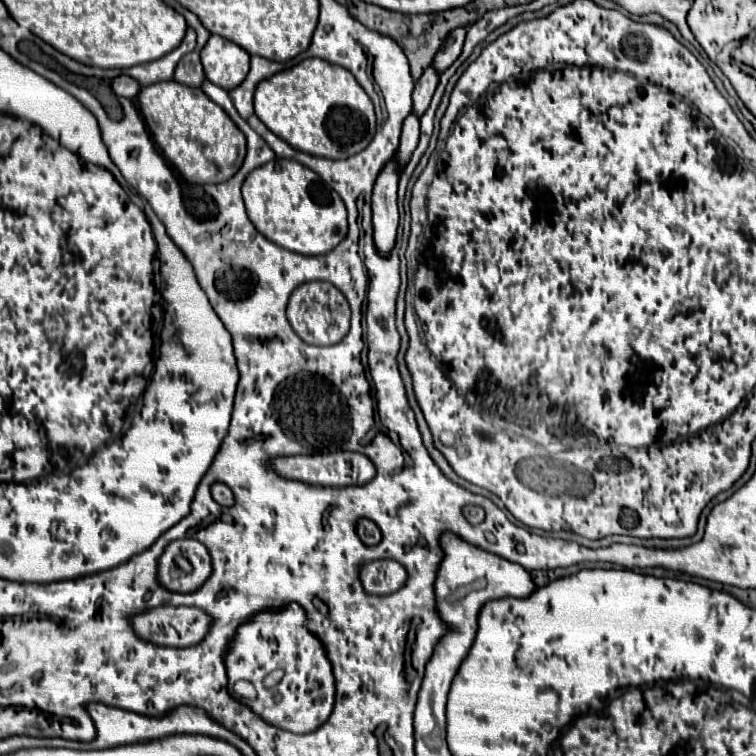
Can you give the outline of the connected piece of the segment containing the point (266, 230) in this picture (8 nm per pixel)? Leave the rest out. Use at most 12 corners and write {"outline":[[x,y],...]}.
{"outline":[[273,159],[243,183],[257,231],[295,253],[347,235],[341,197]]}

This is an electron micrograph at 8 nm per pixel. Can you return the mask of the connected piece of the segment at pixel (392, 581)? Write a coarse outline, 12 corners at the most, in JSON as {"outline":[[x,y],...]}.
{"outline":[[393,559],[371,561],[361,569],[363,589],[389,595],[407,581]]}

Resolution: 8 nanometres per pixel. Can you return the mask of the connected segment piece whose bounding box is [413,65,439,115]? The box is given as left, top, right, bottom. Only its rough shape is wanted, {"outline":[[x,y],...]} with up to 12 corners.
{"outline":[[425,69],[415,83],[413,111],[423,115],[429,107],[433,91],[439,83],[439,73]]}

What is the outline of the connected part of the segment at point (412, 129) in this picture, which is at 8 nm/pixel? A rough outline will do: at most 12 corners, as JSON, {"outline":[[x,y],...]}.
{"outline":[[419,117],[403,121],[401,145],[397,149],[403,169],[419,141]]}

